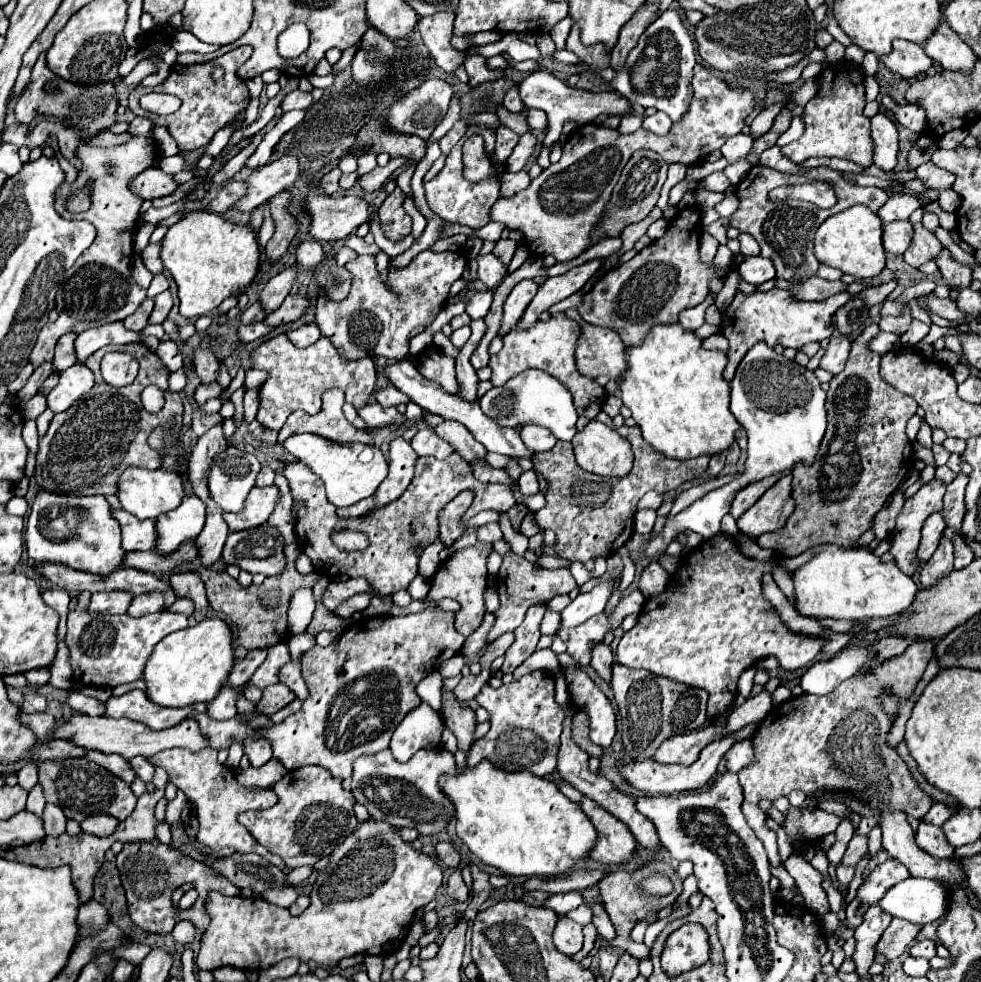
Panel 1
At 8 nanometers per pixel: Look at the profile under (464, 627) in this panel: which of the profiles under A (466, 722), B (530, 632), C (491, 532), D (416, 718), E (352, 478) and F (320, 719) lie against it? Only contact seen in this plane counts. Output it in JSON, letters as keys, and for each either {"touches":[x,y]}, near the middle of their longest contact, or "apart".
{"A":"apart","B":"apart","C":{"touches":[484,541]},"D":"apart","E":"apart","F":{"touches":[457,630]}}

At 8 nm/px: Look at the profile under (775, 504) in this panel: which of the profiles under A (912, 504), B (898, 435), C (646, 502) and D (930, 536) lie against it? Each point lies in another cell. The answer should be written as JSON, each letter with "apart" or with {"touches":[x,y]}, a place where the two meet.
{"A":"apart","B":{"touches":[789,515]},"C":"apart","D":"apart"}

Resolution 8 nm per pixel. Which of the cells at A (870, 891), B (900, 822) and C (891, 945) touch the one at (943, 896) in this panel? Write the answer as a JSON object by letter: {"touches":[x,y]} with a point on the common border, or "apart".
{"A":{"touches":[891,887]},"B":{"touches":[928,878]},"C":{"touches":[908,920]}}

